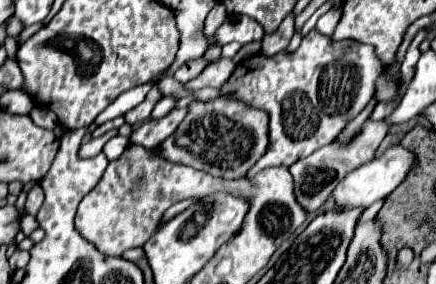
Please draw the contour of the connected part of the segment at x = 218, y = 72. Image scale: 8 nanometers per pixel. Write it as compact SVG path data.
M221 58L217 63L207 66L197 78L185 84L185 88L192 90L198 90L209 86L220 88L229 79L235 68L236 64L233 64L232 58Z

